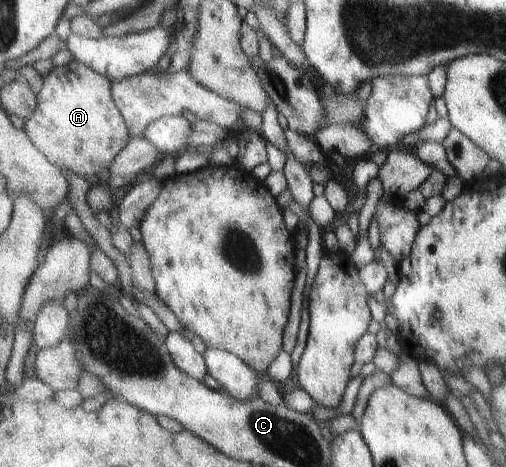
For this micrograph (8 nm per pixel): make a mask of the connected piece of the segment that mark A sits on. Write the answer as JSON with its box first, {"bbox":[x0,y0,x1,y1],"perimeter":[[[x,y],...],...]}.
{"bbox":[22,59,132,180],"perimeter":[[[74,59],[62,67],[54,67],[47,76],[43,77],[41,92],[38,95],[39,106],[30,120],[22,123],[28,131],[31,140],[48,156],[53,164],[69,173],[69,175],[96,175],[107,180],[109,170],[116,157],[132,141],[131,131],[127,126],[119,107],[115,104],[111,90],[113,81],[94,68]]]}

